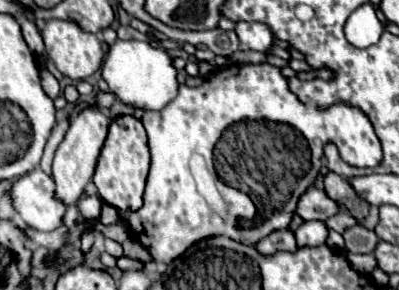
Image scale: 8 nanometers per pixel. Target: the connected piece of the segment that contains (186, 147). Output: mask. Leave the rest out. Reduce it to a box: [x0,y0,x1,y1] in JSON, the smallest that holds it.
[128,63,382,263]

